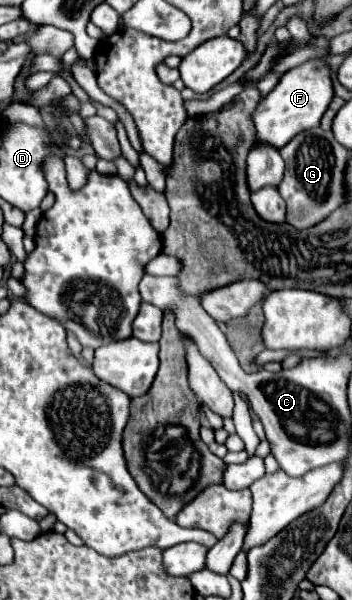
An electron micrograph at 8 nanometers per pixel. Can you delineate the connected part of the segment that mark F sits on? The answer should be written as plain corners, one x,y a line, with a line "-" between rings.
311,59
299,67
293,67
281,77
277,87
255,107
253,113
255,145
263,143
275,149
283,149
297,133
319,125
331,99
333,99
333,87
329,67
323,61

